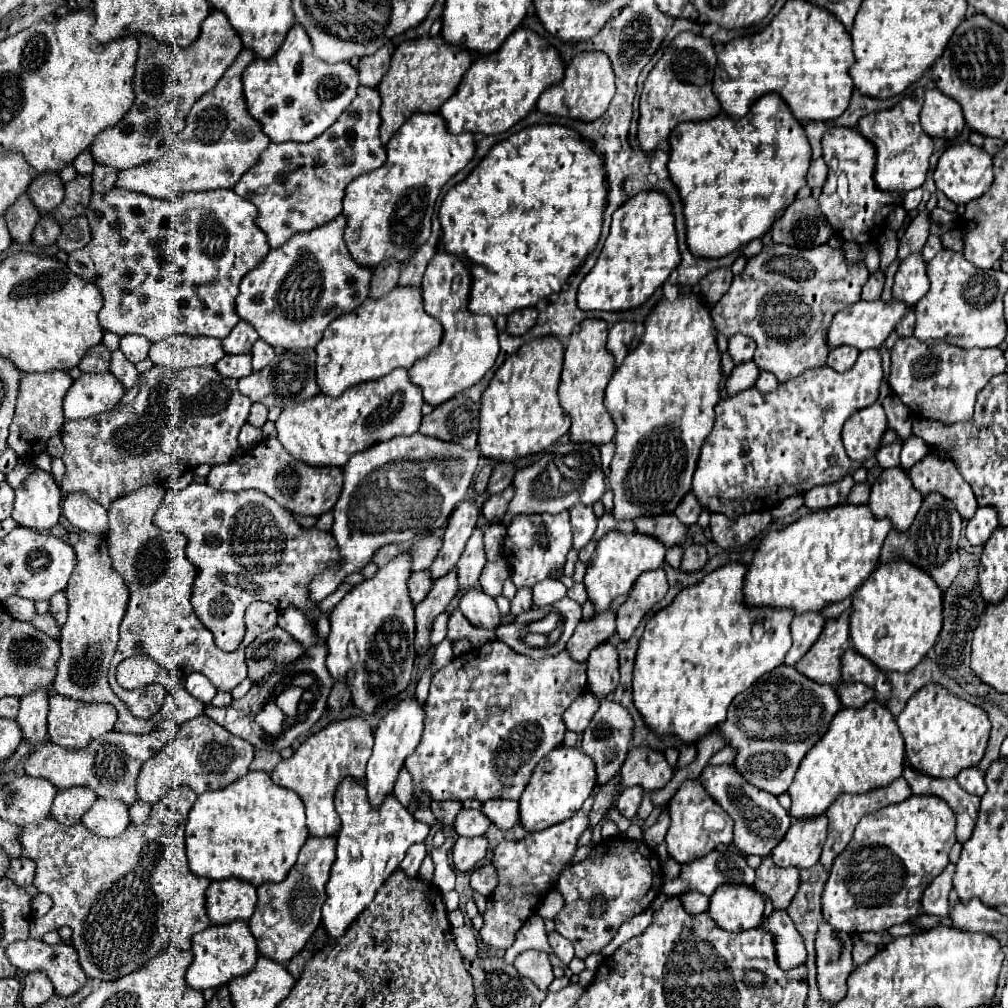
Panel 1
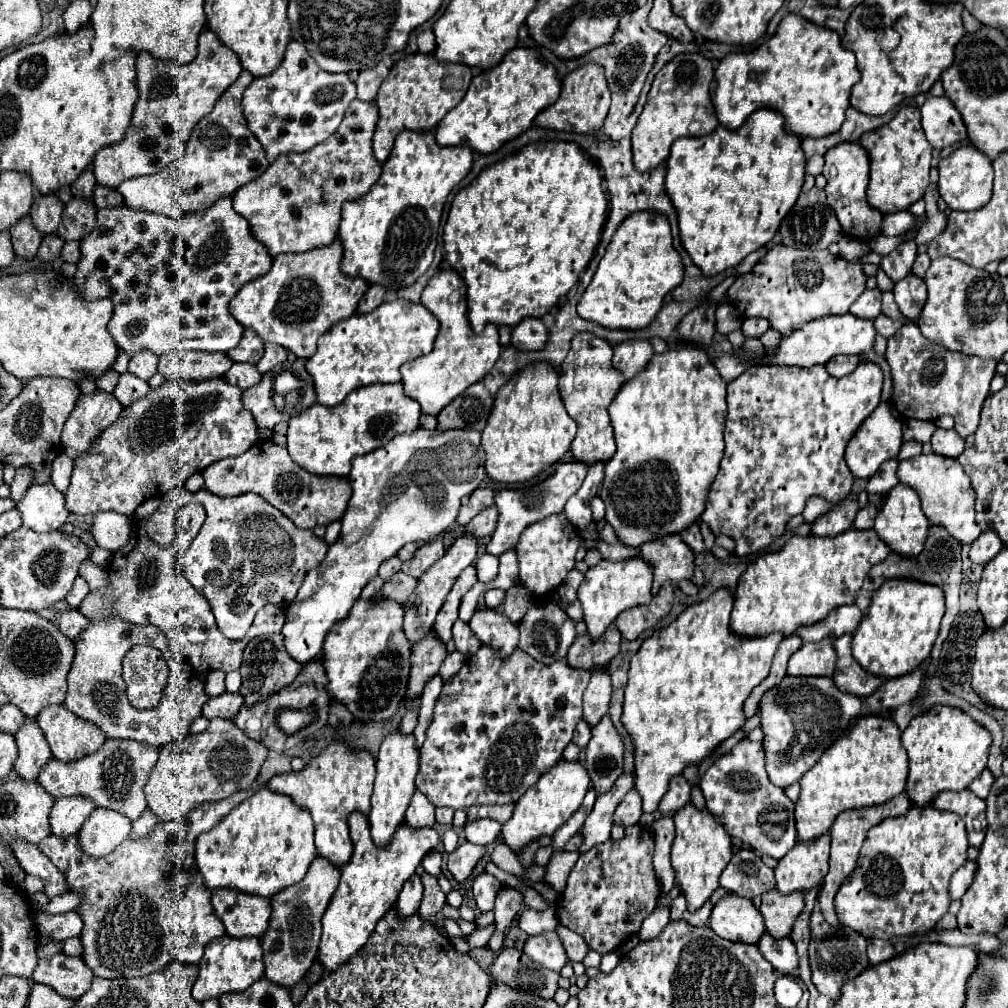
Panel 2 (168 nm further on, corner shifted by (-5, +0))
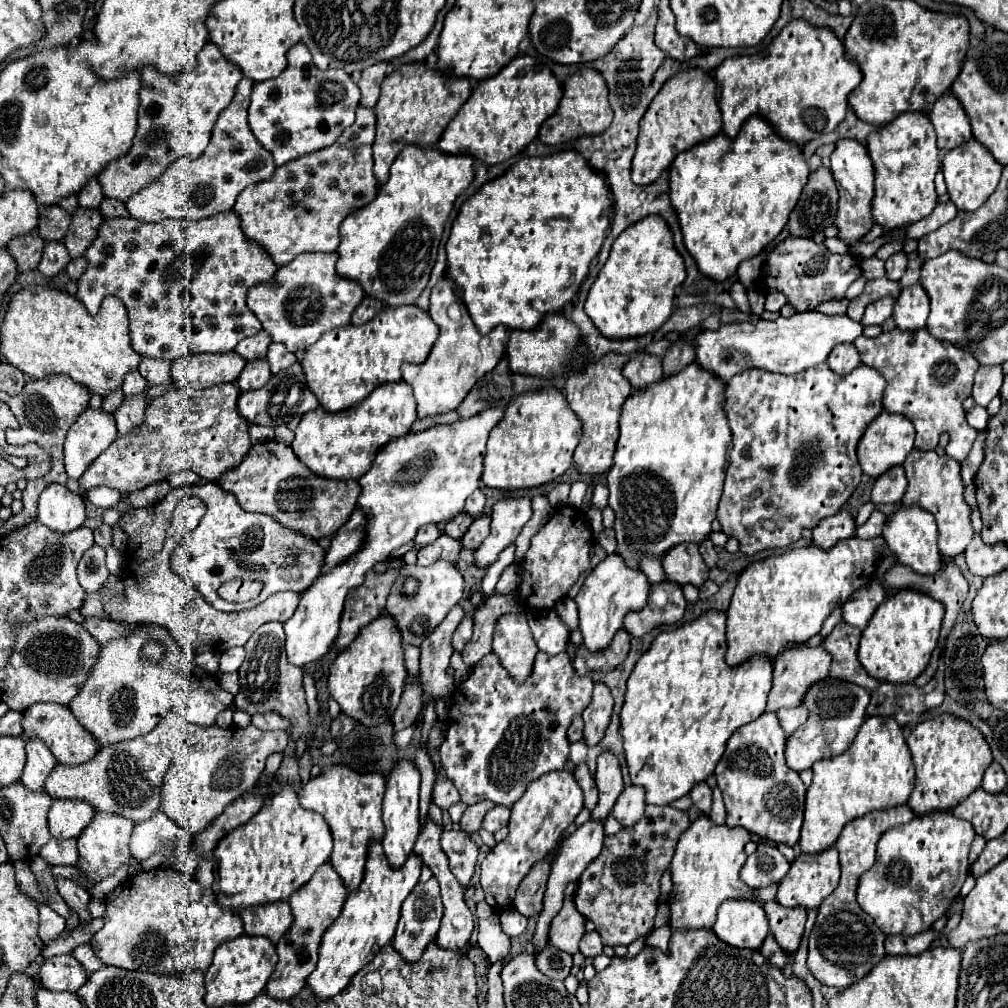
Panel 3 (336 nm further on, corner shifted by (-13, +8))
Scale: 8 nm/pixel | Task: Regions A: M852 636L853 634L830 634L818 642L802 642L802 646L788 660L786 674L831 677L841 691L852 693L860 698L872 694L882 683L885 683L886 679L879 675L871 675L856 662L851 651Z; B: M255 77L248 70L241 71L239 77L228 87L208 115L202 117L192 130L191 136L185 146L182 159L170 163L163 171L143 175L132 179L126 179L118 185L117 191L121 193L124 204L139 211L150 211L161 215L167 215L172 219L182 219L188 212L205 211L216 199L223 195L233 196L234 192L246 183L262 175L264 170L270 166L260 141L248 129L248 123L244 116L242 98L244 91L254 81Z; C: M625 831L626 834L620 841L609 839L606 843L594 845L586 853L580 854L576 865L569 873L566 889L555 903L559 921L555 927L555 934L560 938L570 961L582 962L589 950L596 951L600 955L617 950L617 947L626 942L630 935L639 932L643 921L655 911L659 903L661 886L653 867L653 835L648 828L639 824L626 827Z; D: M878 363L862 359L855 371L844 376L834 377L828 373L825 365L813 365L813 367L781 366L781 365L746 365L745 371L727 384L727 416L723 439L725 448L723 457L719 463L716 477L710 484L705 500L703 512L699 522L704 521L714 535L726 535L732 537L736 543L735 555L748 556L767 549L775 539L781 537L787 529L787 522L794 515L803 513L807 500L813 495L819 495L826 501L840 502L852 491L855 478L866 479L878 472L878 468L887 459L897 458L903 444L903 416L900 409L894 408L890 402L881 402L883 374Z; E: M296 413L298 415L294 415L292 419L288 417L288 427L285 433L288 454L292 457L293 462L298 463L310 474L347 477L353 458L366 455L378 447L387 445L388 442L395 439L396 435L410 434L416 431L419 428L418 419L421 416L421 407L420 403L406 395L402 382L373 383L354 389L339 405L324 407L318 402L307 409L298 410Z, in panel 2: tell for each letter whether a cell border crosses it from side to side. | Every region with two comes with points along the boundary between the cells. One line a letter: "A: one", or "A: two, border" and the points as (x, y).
A: two, border (837, 635), (832, 645), (836, 653), (833, 677)
B: one
C: two, border (559, 924), (561, 923), (575, 932), (589, 949)
D: two, border (880, 401), (855, 429), (845, 446), (845, 462), (855, 477)
E: one

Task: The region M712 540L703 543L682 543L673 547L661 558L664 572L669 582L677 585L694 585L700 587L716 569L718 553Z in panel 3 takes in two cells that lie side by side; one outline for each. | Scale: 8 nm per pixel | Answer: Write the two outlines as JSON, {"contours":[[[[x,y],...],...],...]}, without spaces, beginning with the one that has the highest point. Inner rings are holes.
{"contours":[[[[706,539],[703,543],[699,543],[699,551],[703,557],[704,563],[706,563],[707,567],[711,570],[716,569],[716,563],[718,562],[718,553],[716,553],[717,548],[715,548],[712,540]]],[[[682,543],[673,547],[661,558],[669,582],[677,585],[700,587],[711,576],[711,569],[704,563],[699,544]]]]}

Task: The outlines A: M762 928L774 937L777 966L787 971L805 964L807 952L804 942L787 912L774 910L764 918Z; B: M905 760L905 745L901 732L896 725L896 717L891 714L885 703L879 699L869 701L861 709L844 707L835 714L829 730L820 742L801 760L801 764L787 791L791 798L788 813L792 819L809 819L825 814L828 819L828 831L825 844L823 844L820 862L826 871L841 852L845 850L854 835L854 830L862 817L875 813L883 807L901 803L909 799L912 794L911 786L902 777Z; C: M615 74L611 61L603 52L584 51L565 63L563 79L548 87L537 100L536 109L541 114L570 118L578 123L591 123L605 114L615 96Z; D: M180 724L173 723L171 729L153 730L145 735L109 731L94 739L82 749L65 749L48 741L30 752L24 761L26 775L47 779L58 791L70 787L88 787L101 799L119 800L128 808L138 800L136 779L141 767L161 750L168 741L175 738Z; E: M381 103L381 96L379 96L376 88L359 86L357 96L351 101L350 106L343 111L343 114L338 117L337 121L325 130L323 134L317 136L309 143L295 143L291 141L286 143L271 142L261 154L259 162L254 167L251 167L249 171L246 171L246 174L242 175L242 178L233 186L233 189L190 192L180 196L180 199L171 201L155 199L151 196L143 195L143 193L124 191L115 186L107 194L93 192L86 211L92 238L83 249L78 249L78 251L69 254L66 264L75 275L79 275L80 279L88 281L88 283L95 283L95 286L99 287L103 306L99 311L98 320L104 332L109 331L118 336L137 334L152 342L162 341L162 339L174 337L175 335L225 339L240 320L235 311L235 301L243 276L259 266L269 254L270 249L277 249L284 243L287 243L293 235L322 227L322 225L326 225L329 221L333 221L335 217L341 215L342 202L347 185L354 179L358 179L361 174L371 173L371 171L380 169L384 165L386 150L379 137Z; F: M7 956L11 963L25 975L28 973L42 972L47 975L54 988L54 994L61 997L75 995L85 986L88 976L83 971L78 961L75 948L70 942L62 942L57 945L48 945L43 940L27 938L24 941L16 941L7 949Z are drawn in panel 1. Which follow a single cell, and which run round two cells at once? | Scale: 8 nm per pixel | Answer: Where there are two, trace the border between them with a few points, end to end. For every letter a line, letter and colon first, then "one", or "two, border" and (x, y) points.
A: one
B: two, border (901, 777), (895, 778), (885, 786), (872, 788), (866, 792), (844, 792), (824, 813)
C: one
D: one
E: two, border (233, 189), (256, 208), (254, 222), (265, 236), (270, 248)
F: one

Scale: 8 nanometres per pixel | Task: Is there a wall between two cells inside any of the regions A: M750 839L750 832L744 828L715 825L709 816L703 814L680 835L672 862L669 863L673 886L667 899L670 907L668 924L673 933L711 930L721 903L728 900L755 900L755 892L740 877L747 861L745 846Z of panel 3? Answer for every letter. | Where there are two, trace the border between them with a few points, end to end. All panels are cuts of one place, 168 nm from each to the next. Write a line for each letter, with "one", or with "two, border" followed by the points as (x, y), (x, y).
A: one

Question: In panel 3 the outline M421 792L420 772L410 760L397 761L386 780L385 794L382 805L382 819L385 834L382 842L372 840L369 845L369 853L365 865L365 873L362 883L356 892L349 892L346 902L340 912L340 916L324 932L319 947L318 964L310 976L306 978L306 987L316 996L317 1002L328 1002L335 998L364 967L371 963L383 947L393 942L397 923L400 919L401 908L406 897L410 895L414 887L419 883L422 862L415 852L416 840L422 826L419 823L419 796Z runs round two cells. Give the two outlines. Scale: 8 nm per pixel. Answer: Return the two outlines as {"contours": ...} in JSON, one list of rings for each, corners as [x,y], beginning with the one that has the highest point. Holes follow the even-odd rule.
{"contours":[[[[410,760],[397,761],[386,780],[382,805],[382,819],[385,828],[381,842],[385,858],[393,869],[400,869],[415,852],[416,840],[422,826],[419,823],[419,796],[421,792],[420,772]]],[[[370,842],[362,883],[356,892],[349,892],[340,916],[324,932],[318,964],[306,978],[305,986],[316,996],[317,1002],[328,1002],[344,991],[354,975],[367,967],[383,947],[393,942],[402,904],[419,883],[422,866],[421,860],[413,854],[402,868],[393,869],[385,858],[381,842]]]]}

